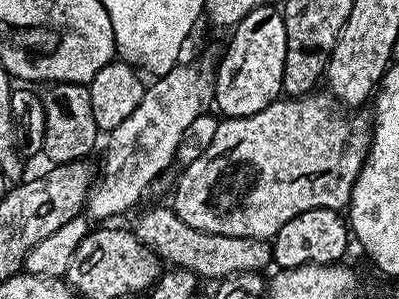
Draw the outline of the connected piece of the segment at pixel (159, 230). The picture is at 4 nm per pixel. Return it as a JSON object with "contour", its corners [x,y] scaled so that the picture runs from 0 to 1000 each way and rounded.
{"contour":[[[388,689],[363,706],[333,753],[333,779],[421,893],[479,903],[509,936],[556,936],[589,916],[647,916],[667,906],[667,890],[677,893],[684,876],[684,823],[672,799],[504,776],[494,763],[474,763],[474,749],[464,749],[464,736],[421,692],[416,702],[409,689]]]}

